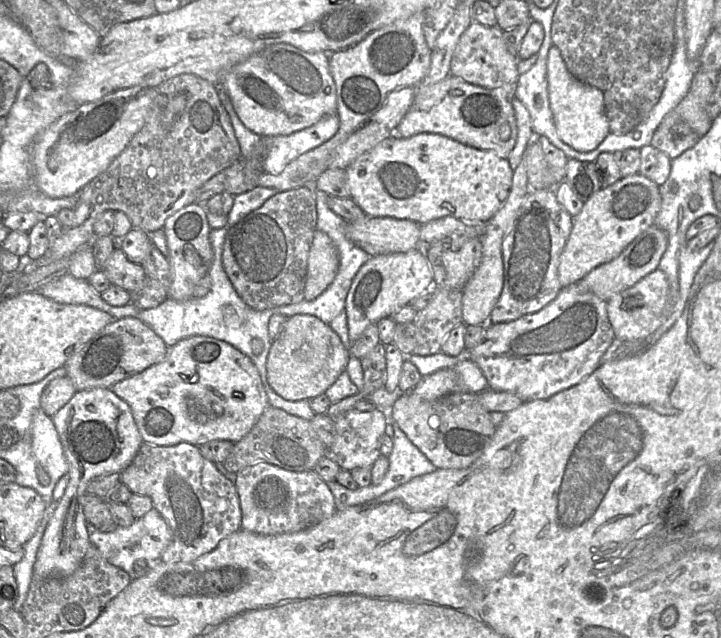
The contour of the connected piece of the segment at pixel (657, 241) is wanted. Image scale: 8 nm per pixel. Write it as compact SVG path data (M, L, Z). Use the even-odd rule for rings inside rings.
M652 225L638 235L619 256L591 270L577 282L577 285L607 301L614 294L633 286L656 270L667 248L667 244L667 234L656 225Z

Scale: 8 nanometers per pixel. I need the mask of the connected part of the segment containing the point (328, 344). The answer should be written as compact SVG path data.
M296 314L287 318L278 337L272 343L266 365L267 380L270 387L285 400L311 400L325 393L346 370L350 355L350 349L342 343L329 324L313 315Z

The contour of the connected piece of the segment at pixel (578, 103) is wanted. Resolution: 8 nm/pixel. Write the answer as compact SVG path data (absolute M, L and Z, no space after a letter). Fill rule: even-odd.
M552 46L547 58L549 107L558 137L579 152L597 148L610 133L603 93L575 78L567 69L560 50Z

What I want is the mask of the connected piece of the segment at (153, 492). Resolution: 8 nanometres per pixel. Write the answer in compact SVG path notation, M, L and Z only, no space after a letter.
M143 443L132 463L120 473L120 482L133 493L148 496L161 516L167 522L172 540L161 556L164 563L188 563L211 552L219 542L241 529L241 507L235 484L226 478L206 459L199 447L179 443L174 446L159 446Z

